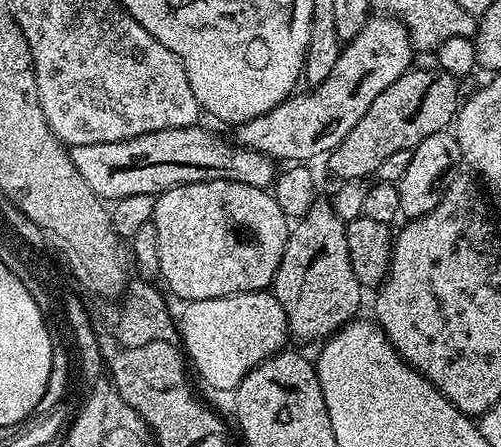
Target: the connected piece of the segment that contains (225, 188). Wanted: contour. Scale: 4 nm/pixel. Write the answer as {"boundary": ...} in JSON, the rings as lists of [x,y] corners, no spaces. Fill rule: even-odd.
{"boundary":[[[198,181],[168,189],[156,197],[154,220],[158,231],[160,277],[188,303],[267,290],[279,271],[290,232],[289,222],[271,192],[237,181]]]}

